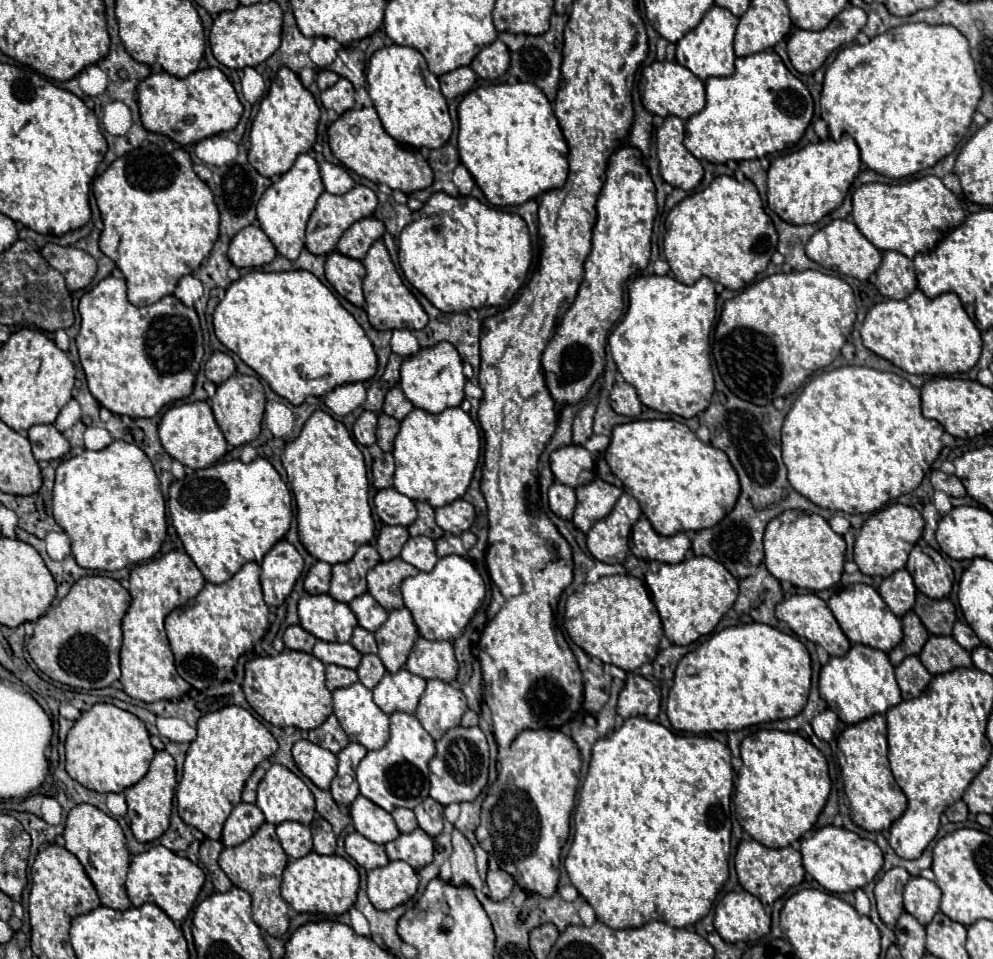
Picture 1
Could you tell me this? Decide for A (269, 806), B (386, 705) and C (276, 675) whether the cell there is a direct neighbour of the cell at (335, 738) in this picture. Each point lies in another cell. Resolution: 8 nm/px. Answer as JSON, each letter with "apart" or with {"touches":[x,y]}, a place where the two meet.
{"A":"apart","B":"apart","C":{"touches":[318,726]}}

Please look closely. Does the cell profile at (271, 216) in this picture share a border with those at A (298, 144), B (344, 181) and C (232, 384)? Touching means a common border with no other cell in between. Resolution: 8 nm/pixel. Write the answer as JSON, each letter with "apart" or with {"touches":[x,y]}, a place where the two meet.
{"A":{"touches":[291,166]},"B":{"touches":[320,177]},"C":"apart"}

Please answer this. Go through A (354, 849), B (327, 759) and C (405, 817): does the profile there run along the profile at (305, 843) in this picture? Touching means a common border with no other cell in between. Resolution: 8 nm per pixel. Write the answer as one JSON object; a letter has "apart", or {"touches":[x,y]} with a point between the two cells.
{"A":"apart","B":"apart","C":"apart"}

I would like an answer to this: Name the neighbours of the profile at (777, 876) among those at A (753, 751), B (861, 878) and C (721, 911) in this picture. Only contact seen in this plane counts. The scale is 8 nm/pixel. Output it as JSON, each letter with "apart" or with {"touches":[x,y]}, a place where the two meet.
{"A":{"touches":[767,846]},"B":{"touches":[802,861]},"C":{"touches":[754,896]}}

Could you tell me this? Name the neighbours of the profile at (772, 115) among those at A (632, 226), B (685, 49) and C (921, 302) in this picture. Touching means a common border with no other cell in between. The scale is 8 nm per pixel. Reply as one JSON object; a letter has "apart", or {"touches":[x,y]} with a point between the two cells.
{"A":"apart","B":{"touches":[723,76]},"C":"apart"}

